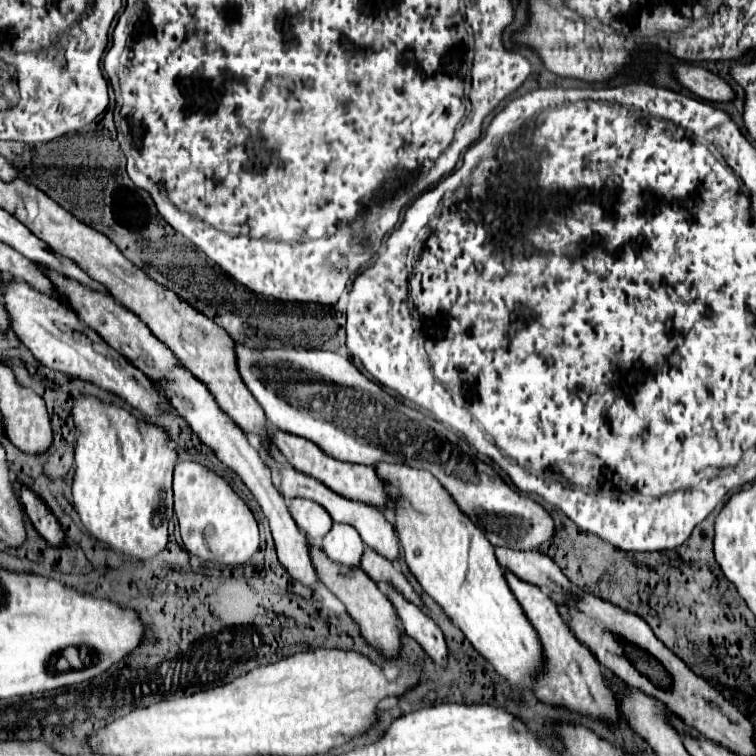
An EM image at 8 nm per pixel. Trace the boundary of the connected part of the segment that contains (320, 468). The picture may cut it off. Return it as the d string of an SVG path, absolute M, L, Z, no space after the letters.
M271 432L273 444L279 448L279 452L285 456L285 460L295 468L301 470L303 474L309 474L313 478L317 478L319 482L325 482L325 486L329 486L331 490L335 490L337 494L351 498L351 500L359 500L371 506L377 506L379 510L387 508L387 492L383 482L377 478L373 466L361 466L361 464L347 464L347 462L339 462L331 456L327 456L321 448L317 448L313 442L299 438L299 436L291 436L287 432Z

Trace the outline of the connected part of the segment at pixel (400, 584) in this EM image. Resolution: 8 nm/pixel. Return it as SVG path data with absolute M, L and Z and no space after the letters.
M365 550L363 558L361 558L361 568L375 580L375 582L391 582L405 598L409 598L411 602L415 602L417 606L423 606L421 604L421 598L413 592L413 588L409 586L409 582L405 580L405 576L393 568L393 564L383 558L381 554L377 554L375 550Z

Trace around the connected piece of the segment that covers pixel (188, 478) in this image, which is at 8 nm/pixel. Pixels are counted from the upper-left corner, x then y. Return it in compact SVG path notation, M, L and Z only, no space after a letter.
M179 462L173 472L174 514L185 548L219 564L245 564L259 550L259 528L249 506L227 480L197 462Z

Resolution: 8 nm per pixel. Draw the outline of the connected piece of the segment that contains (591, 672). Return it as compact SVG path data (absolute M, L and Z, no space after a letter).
M505 572L505 578L507 578L507 584L513 590L517 602L525 610L531 626L537 630L537 634L541 638L541 650L545 654L547 664L541 668L541 672L531 682L535 696L545 702L551 702L551 704L567 706L569 710L593 714L593 716L615 722L617 706L615 706L611 690L605 686L605 680L601 674L601 664L597 662L597 658L593 658L591 650L585 644L577 642L577 638L569 630L569 626L565 626L565 618L561 618L557 604L547 594L543 594L539 586L521 582L515 574L509 574L509 572Z

